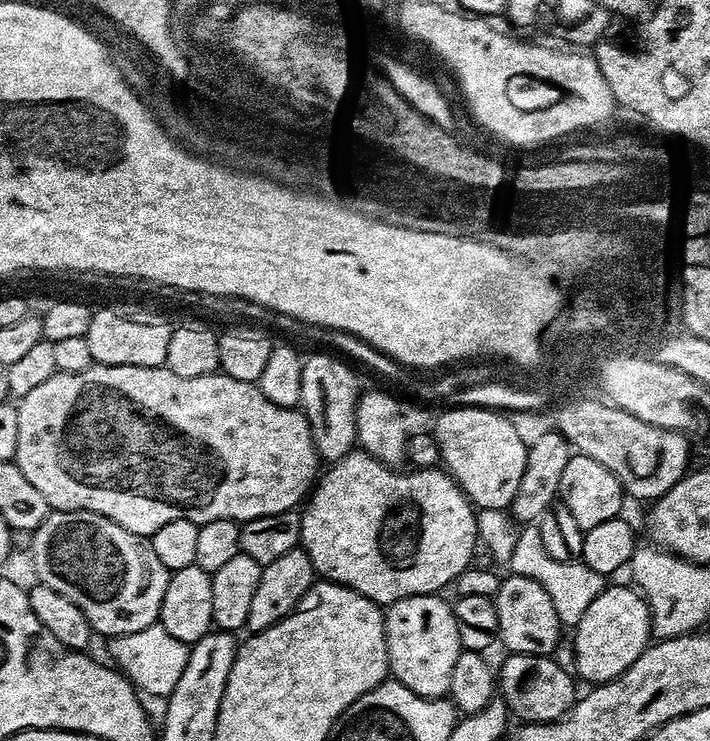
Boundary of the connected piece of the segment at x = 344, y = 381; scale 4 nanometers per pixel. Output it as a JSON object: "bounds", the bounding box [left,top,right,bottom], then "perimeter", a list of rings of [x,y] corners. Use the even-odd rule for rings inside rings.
{"bounds":[299,354,362,462],"perimeter":[[[336,354],[320,355],[324,356],[309,355],[302,366],[302,398],[299,407],[310,422],[316,452],[321,461],[335,462],[357,447],[356,404],[360,401],[362,385],[356,381],[351,363]]]}

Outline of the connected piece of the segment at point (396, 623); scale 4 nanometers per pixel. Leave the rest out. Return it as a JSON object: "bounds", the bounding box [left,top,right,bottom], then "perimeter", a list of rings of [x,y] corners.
{"bounds":[384,595,462,698],"perimeter":[[[443,595],[411,596],[387,605],[384,618],[388,671],[391,679],[414,690],[414,694],[429,698],[444,698],[449,695],[450,680],[454,664],[462,651],[458,638],[458,622],[452,613],[452,604],[443,600]]]}

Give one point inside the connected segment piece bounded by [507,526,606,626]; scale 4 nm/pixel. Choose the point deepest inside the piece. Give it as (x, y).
(572, 586)

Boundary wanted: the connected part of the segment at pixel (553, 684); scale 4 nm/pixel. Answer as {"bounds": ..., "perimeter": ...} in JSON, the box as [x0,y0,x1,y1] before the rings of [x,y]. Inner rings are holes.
{"bounds":[498,652,578,724],"perimeter":[[[513,652],[498,666],[498,696],[517,721],[545,724],[560,720],[578,699],[577,681],[552,656],[531,656]],[[573,680],[573,681],[572,681]],[[576,683],[576,684],[575,684]]]}

